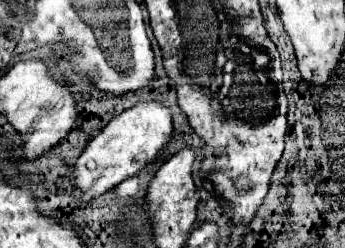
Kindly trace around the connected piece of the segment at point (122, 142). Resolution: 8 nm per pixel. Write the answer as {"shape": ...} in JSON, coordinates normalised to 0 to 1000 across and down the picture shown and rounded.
{"shape":[[[467,403],[397,411],[386,435],[333,468],[287,540],[275,540],[217,661],[212,734],[241,774],[241,815],[258,815],[275,790],[333,758],[362,718],[397,702],[420,661],[449,653],[467,597],[490,581],[496,548],[501,468],[490,427],[478,427]]]}

